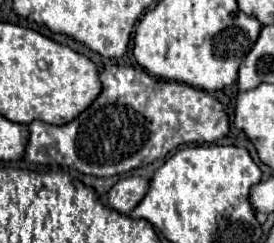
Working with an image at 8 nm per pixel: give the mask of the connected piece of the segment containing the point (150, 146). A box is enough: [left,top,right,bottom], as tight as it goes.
[24,65,230,177]

